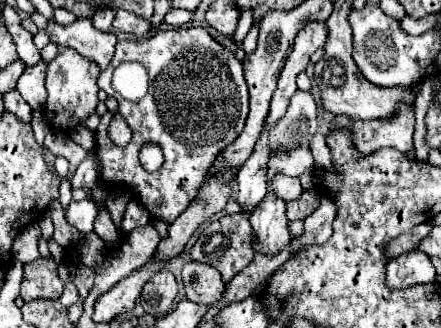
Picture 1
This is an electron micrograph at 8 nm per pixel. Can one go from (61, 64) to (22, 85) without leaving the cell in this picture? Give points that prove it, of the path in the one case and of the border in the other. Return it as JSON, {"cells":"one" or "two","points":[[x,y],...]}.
{"cells":"two","points":[[42,111],[44,110],[48,96],[45,88],[47,62]]}

